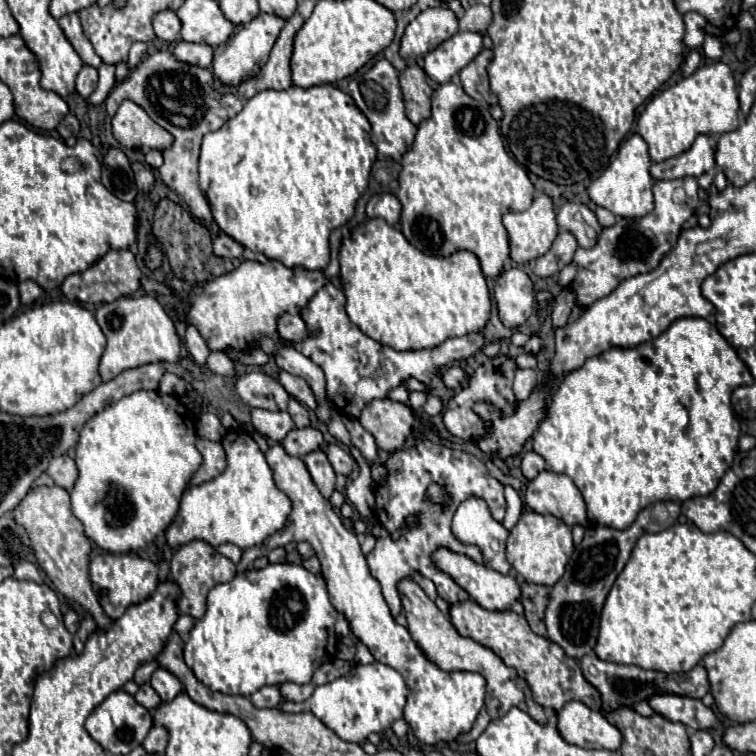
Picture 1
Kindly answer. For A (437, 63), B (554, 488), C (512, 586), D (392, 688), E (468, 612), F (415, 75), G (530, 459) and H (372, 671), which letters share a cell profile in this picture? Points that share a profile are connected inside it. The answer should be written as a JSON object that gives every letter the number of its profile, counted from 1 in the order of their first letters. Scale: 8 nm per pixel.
{"A":1,"B":2,"C":3,"D":4,"E":5,"F":6,"G":7,"H":4}

